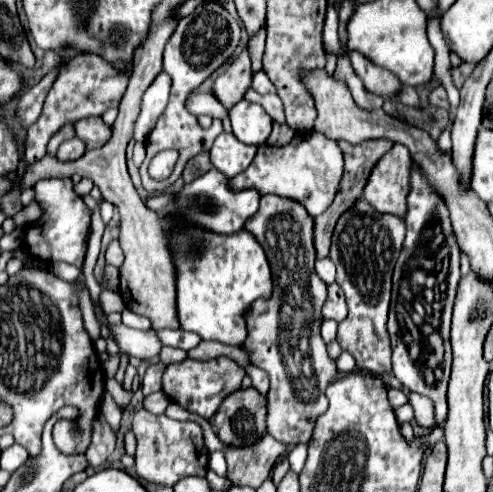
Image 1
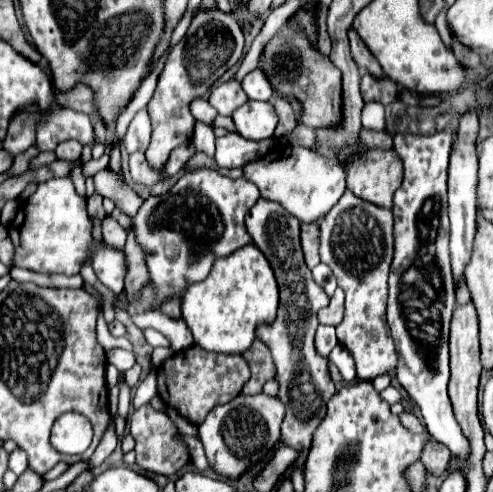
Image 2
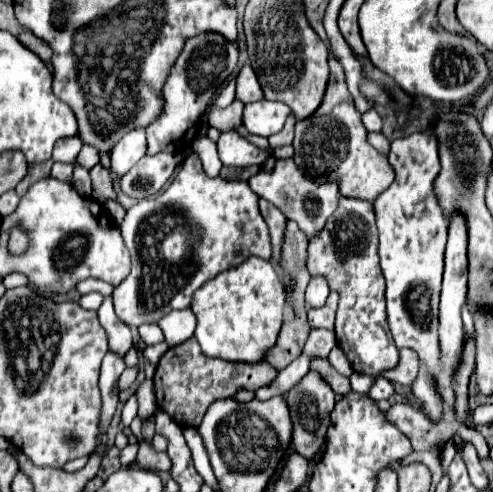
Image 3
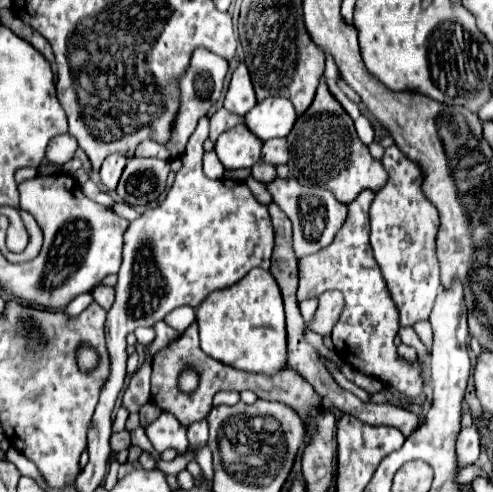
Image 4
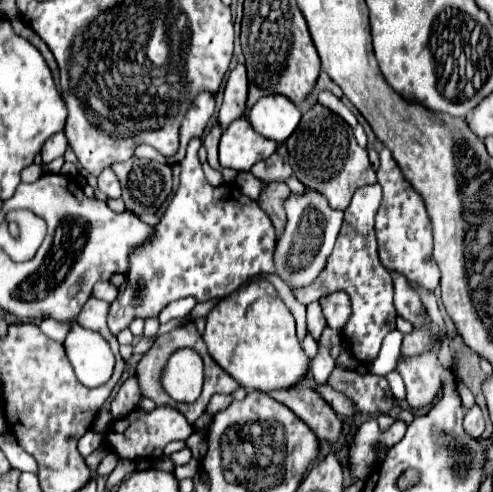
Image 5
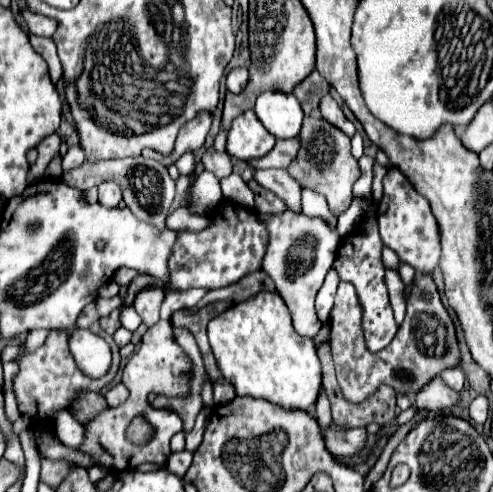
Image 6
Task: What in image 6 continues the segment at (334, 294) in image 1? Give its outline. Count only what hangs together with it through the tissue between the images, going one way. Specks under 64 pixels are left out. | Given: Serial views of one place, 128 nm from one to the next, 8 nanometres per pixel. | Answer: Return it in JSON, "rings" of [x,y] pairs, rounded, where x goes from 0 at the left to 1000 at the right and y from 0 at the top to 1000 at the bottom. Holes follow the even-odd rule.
{"rings":[[[848,557],[832,593],[836,598],[828,602],[824,646],[807,667],[807,679],[799,683],[787,707],[755,720],[738,703],[734,622],[726,618],[722,589],[710,573],[686,577],[677,626],[669,634],[669,667],[673,667],[669,703],[682,740],[686,780],[710,817],[734,817],[771,780],[787,780],[803,797],[824,797],[840,805],[840,797],[848,797],[868,772],[888,764],[901,748],[929,744],[933,715],[929,715],[921,659],[892,610],[876,561]]]}

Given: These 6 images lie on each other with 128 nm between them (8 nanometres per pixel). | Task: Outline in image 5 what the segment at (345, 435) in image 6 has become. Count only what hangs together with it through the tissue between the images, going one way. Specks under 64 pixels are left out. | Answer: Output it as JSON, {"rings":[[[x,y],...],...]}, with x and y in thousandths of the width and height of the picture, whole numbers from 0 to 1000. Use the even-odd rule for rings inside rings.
{"rings":[[[609,776],[600,789],[580,789],[568,797],[544,797],[556,813],[584,825],[609,854],[617,854],[649,894],[682,894],[694,874],[694,858],[665,829],[657,809],[633,793],[621,776]]]}

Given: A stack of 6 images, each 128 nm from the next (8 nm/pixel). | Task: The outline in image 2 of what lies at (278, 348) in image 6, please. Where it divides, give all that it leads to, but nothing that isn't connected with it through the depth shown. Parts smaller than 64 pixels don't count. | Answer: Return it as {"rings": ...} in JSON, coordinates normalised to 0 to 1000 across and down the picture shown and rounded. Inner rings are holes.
{"rings":[[[503,496],[471,520],[438,528],[418,569],[385,577],[369,602],[369,646],[389,671],[394,699],[426,715],[491,720],[519,687],[519,663],[552,654],[564,630],[564,577],[540,520]]]}

